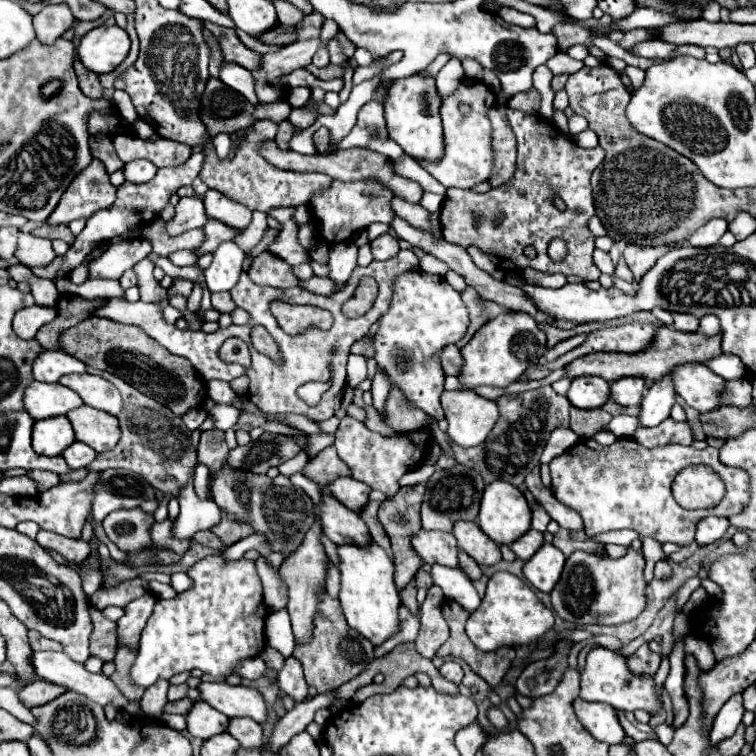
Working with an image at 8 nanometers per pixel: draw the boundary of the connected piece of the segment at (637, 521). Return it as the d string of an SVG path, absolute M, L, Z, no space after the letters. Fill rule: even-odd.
M633 437L617 439L613 445L599 445L595 439L577 441L573 447L557 455L549 463L551 471L551 491L555 499L571 509L575 509L585 523L585 531L589 537L613 529L633 529L641 539L651 537L659 543L675 543L689 545L695 541L695 525L707 517L731 517L739 515L747 501L751 499L751 483L743 469L725 467L719 461L719 449L705 447L683 447L683 445L661 445L657 449L647 449L633 441ZM693 463L703 463L713 467L721 479L725 479L725 497L713 509L697 509L687 511L677 505L671 495L671 483L675 475Z

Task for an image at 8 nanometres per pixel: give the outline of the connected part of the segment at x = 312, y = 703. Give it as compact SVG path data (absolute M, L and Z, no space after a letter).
M333 689L331 693L319 693L319 695L315 695L313 699L307 699L307 701L301 701L299 705L295 705L295 707L279 721L279 725L275 727L273 737L271 737L271 741L269 741L269 747L271 747L273 751L277 751L277 749L281 749L283 745L287 745L287 741L289 741L293 735L305 731L305 727L313 721L315 711L319 711L319 709L323 709L323 707L329 707L329 705L333 703L333 699L335 699L335 689Z

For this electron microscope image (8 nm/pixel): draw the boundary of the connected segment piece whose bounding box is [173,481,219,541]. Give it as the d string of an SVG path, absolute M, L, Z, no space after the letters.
M193 481L179 495L181 513L175 519L175 539L193 539L193 535L201 529L211 529L219 523L219 507L213 499L199 499L193 491Z

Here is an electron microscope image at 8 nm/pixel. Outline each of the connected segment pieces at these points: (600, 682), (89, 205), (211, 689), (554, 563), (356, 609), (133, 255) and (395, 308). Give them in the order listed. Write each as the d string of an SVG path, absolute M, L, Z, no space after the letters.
M595 647L587 655L587 663L581 673L581 699L609 703L621 711L643 709L649 715L655 715L663 707L663 697L655 689L655 679L643 673L631 675L631 671L627 669L627 655L605 649L605 647L599 647L599 649Z
M93 159L63 193L59 205L47 217L47 225L71 223L73 219L89 219L101 209L109 209L115 203L115 187L109 181L109 173L103 161Z
M227 681L221 683L201 683L199 685L201 699L207 701L217 711L225 713L229 719L233 717L251 717L257 723L267 721L267 703L259 695L259 691L243 685L229 685Z
M545 543L523 565L523 573L533 587L537 587L543 593L551 593L551 589L557 585L557 581L561 577L563 565L565 565L565 555L555 545Z
M377 543L371 545L371 549L363 549L357 545L341 545L339 557L341 557L339 601L341 601L345 619L351 629L361 633L367 641L371 641L377 647L389 637L399 633L397 609L401 603L401 597L393 581L391 559L385 555L385 551Z
M135 237L121 245L113 245L89 263L89 279L119 279L137 261L145 259L149 251L151 243L145 239L141 241L141 237Z
M419 269L419 271L403 273L403 277L397 277L391 309L381 317L379 331L375 333L377 365L381 365L389 373L391 383L395 383L413 405L417 405L419 409L423 409L427 415L435 417L437 421L441 421L445 417L441 403L439 403L439 397L443 393L445 373L439 365L437 351L449 343L457 343L463 337L467 325L469 325L469 315L461 301L461 295L451 285L447 285L445 279L441 279L437 275L429 275Z

